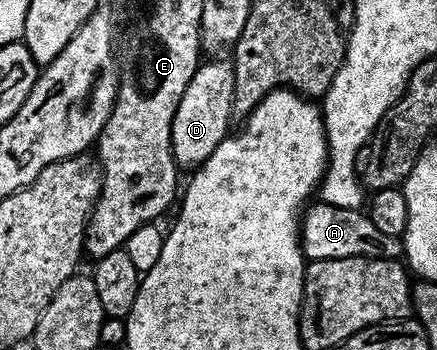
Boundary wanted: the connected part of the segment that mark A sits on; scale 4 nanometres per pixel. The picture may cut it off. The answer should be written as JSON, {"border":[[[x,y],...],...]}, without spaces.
{"border":[[[316,200],[302,214],[300,249],[308,262],[346,256],[399,259],[404,254],[404,240],[401,236],[386,236],[386,232],[381,232],[363,209],[335,207],[334,204]]]}

